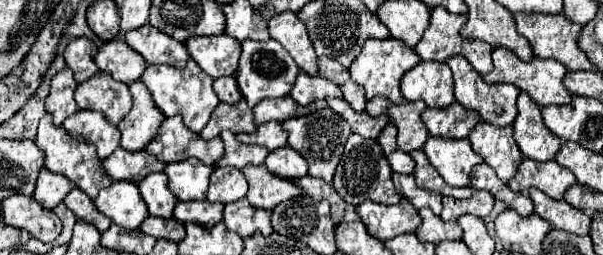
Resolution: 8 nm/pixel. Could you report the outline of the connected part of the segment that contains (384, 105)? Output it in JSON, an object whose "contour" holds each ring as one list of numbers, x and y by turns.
{"contour":[[380,96,374,100,368,100,366,104,366,112,370,116,378,116,378,114,390,116,392,124,398,128,398,148,404,152,422,148,430,136,420,120,420,114,424,108,426,104,422,102,390,104,390,100,380,98]]}

